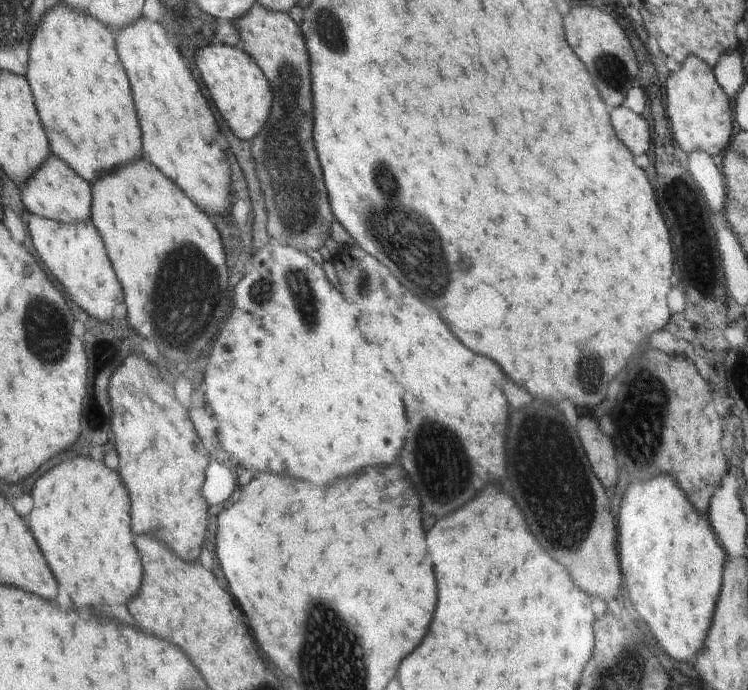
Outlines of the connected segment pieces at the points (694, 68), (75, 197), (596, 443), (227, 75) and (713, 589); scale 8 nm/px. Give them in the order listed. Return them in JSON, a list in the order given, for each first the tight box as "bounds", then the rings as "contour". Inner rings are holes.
[{"bounds":[666,55,732,155],"contour":[[[690,55],[682,66],[670,73],[666,82],[666,116],[670,132],[682,150],[704,149],[716,155],[732,141],[732,108],[728,95],[714,78],[713,67],[701,58]]]},{"bounds":[21,152,92,223],"contour":[[[53,152],[42,168],[25,182],[21,196],[26,208],[33,215],[40,215],[63,223],[79,223],[92,220],[92,185],[69,162]]]},{"bounds":[577,416,618,488],"contour":[[[590,416],[579,418],[577,425],[578,434],[582,436],[582,446],[586,446],[586,454],[590,454],[590,462],[594,462],[594,470],[598,470],[602,486],[612,488],[618,480],[612,440],[604,436],[604,432],[600,432],[598,422]]]},{"bounds":[196,42,273,138],"contour":[[[220,42],[196,50],[196,66],[204,76],[210,96],[219,108],[221,116],[228,120],[232,132],[238,138],[254,138],[268,120],[273,99],[269,82],[261,67],[246,51]]]},{"bounds":[618,474,724,661],"contour":[[[668,474],[650,480],[632,480],[622,496],[618,512],[618,530],[622,530],[622,574],[626,574],[626,590],[636,604],[636,612],[646,622],[656,642],[676,660],[694,661],[697,652],[704,648],[714,614],[714,606],[722,586],[724,548],[714,540],[708,520],[692,508],[682,488]]]}]

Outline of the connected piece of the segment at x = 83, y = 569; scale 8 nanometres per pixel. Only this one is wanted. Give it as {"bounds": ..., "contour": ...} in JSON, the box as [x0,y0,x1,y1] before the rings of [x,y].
{"bounds":[30,456,144,612],"contour":[[[84,456],[66,460],[48,474],[44,474],[42,480],[38,480],[34,488],[34,498],[36,508],[32,512],[30,522],[34,536],[38,538],[38,542],[42,542],[42,550],[50,558],[58,580],[72,592],[72,598],[78,604],[80,612],[92,606],[96,608],[96,604],[102,602],[126,604],[138,594],[144,574],[130,532],[130,498],[126,486],[114,470],[110,470],[98,460]]]}

